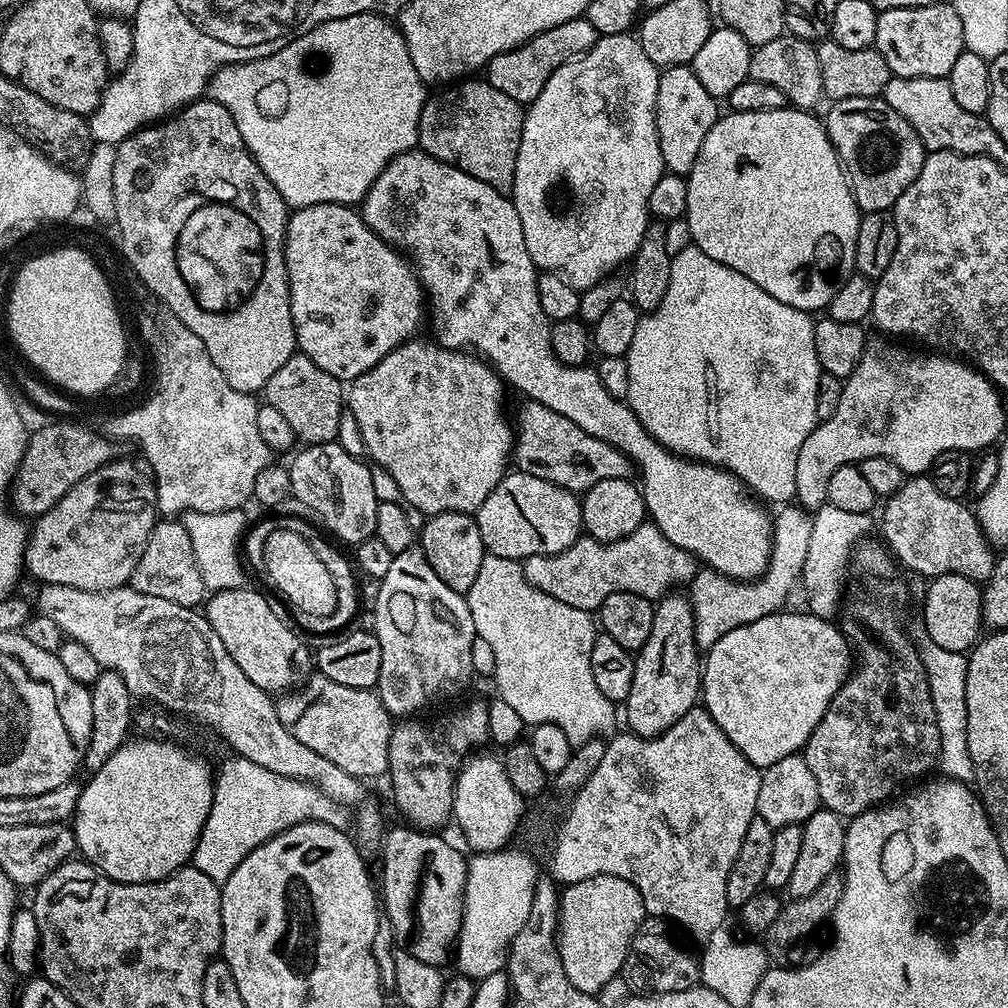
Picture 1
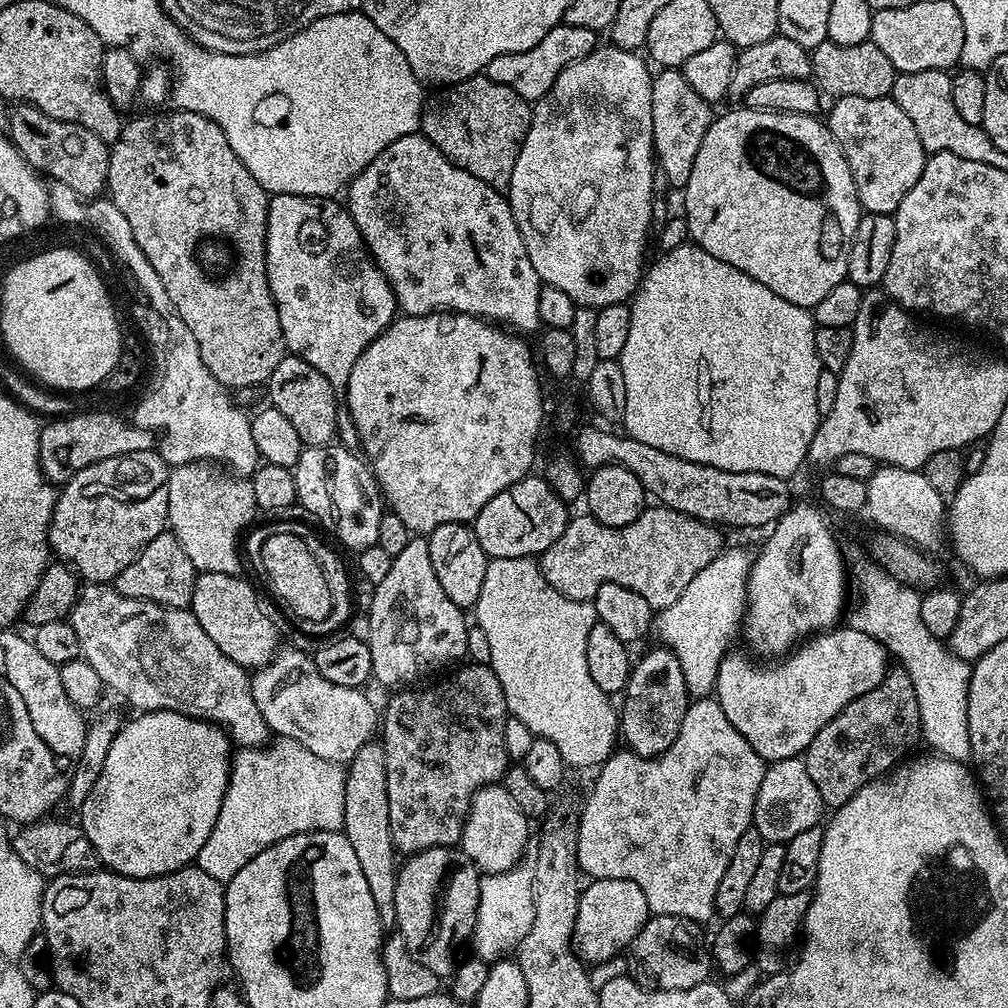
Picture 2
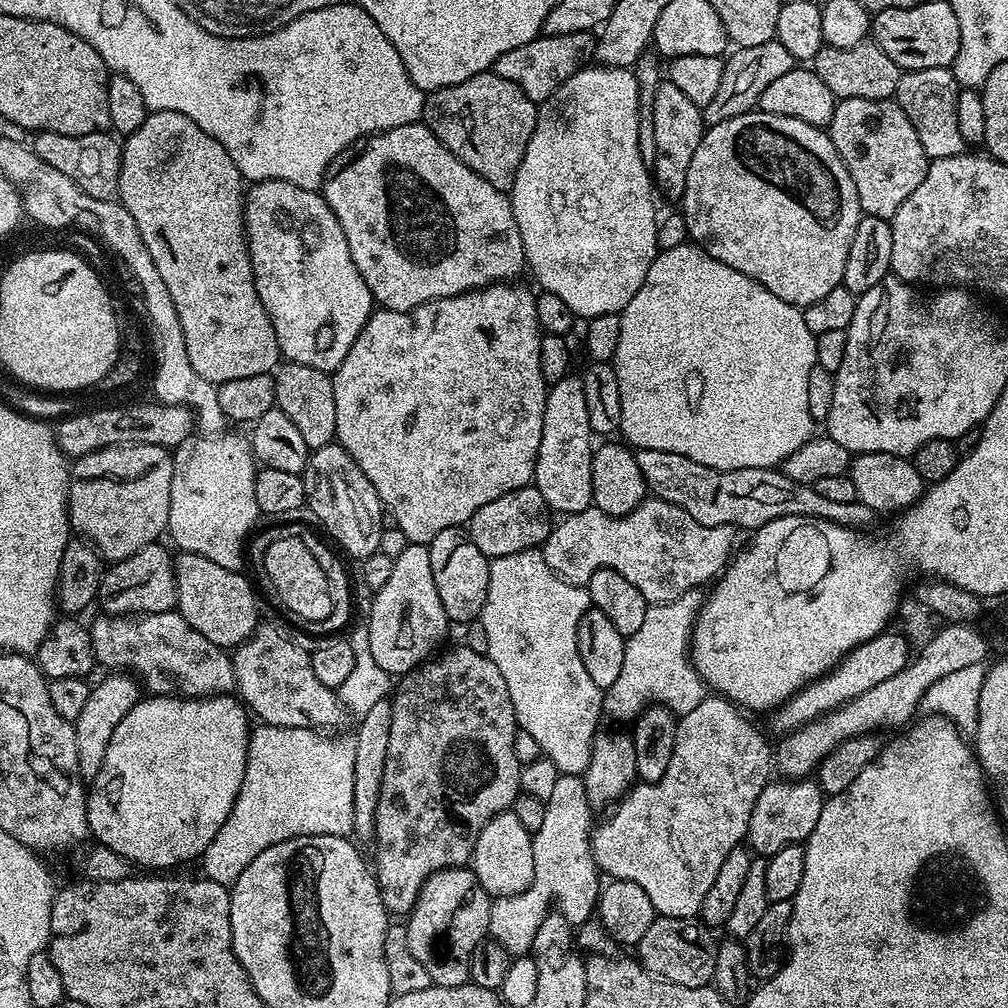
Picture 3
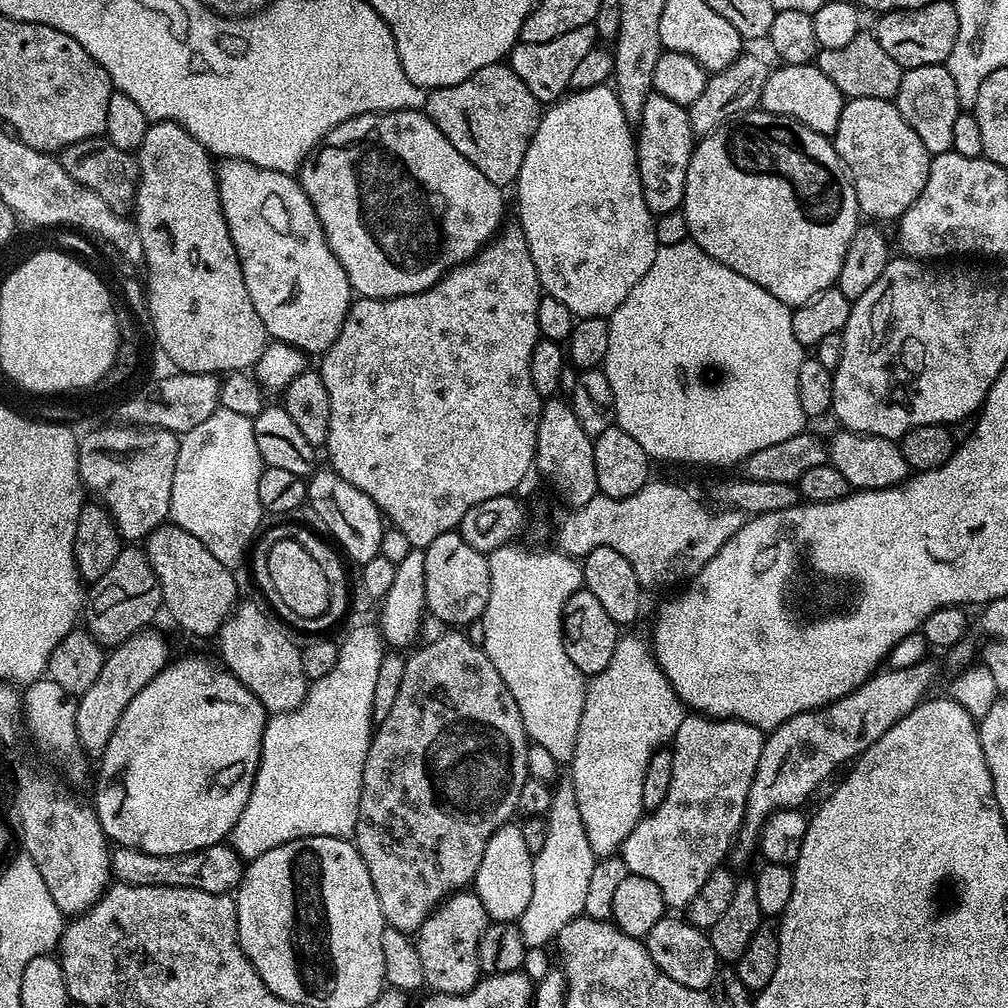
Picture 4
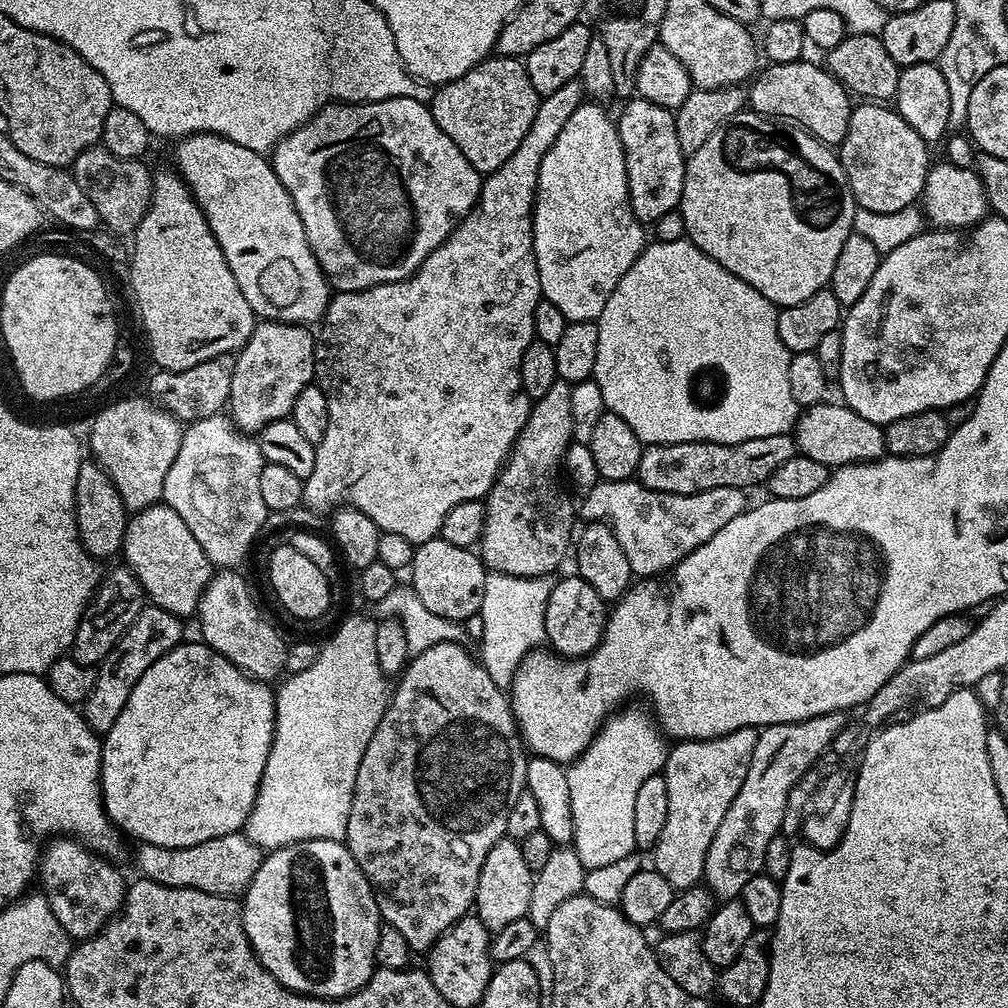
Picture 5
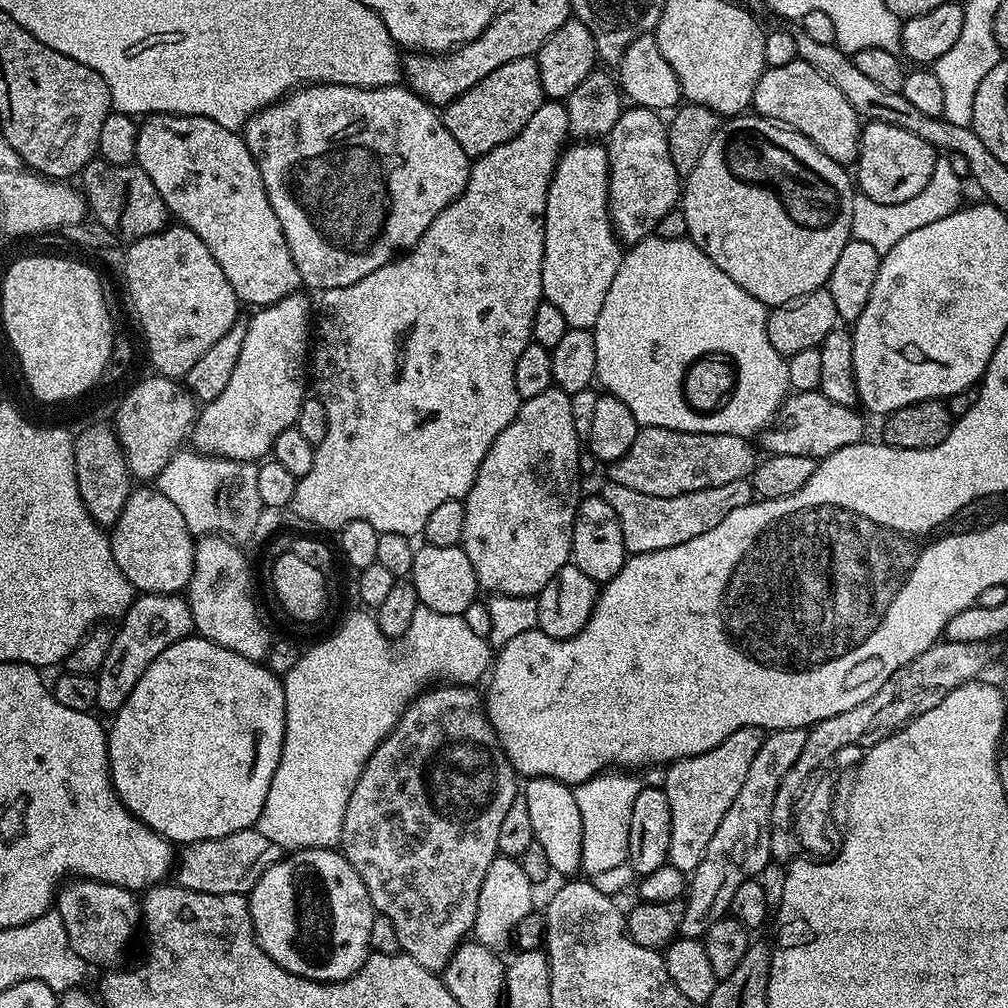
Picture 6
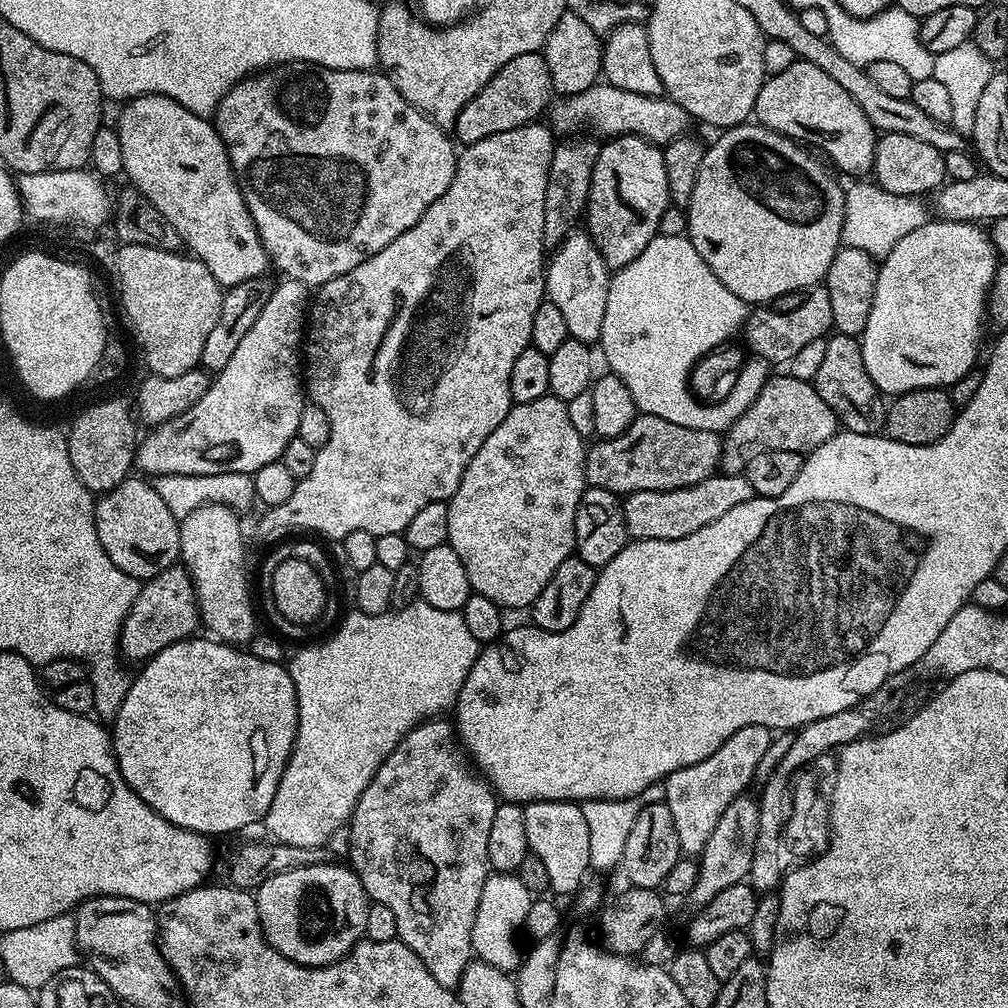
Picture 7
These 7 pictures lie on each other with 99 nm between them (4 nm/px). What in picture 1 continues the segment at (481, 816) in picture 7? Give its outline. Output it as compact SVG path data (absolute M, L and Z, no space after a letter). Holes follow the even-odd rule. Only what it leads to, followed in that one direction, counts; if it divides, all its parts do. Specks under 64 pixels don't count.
M482 699L472 700L437 720L418 720L404 718L393 727L390 734L390 758L387 775L392 776L392 796L396 799L396 808L405 816L409 825L420 830L440 830L444 823L453 819L452 803L456 789L456 773L461 764L477 751L479 744L489 743L490 714L487 703Z

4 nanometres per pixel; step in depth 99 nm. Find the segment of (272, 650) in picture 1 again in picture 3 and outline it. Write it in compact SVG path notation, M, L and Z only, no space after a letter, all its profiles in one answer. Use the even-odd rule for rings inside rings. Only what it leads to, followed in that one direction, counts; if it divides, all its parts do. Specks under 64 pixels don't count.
M180 552L175 557L176 569L176 606L180 613L202 638L210 638L214 646L225 650L235 650L239 644L252 637L256 625L261 619L256 609L256 596L252 593L252 584L244 577L243 571L226 570L202 554Z

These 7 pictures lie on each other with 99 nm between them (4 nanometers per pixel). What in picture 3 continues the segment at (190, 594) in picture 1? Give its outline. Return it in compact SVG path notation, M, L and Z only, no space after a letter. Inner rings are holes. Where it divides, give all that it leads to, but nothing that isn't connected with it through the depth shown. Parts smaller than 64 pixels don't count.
M157 542L150 546L142 546L130 558L122 558L115 561L105 571L104 577L100 579L100 595L98 604L101 604L103 611L109 616L138 616L145 612L158 614L159 612L171 612L176 606L176 569L174 567L173 553L168 553L163 548L163 543Z

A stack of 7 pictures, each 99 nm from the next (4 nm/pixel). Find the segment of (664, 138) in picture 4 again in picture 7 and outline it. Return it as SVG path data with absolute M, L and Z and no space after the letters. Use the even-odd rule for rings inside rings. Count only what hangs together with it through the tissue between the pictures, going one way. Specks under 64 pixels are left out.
M641 136L605 139L600 144L600 153L592 171L586 231L609 269L615 270L634 262L634 258L646 250L649 242L658 235L662 210L668 207L670 201L663 147Z

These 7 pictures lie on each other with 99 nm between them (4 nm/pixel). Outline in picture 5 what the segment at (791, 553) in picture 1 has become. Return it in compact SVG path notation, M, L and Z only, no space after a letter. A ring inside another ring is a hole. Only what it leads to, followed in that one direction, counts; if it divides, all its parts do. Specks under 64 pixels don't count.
M617 711L605 720L590 746L566 770L574 822L572 847L585 871L614 866L635 851L635 795L646 778L659 775L670 751L659 723L644 712Z

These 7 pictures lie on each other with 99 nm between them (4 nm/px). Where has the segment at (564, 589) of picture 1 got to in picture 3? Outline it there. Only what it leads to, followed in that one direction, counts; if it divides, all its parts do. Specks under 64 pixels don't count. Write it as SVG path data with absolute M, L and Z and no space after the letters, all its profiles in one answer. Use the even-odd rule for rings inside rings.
M645 498L633 512L625 516L611 516L591 506L581 513L565 515L560 521L553 527L542 545L546 562L550 570L554 570L554 574L558 574L566 582L584 586L594 574L594 570L599 568L618 570L618 574L622 574L626 582L638 586L642 598L646 598L649 604L674 602L674 598L686 594L692 588L700 588L704 583L707 585L715 581L728 567L737 547L735 544L738 532L735 527L702 526L686 510L655 498Z

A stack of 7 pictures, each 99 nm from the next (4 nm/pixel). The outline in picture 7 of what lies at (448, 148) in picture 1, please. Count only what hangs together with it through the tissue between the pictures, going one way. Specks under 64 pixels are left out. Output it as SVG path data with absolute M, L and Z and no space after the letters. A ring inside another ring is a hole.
M543 51L518 54L518 58L510 58L510 62L506 62L506 66L502 66L486 86L482 86L478 95L462 106L454 125L455 139L467 146L482 138L490 138L490 134L502 134L502 130L514 130L533 123L539 117L536 115L544 107L549 107L548 99L553 99L553 96L550 66L546 66Z

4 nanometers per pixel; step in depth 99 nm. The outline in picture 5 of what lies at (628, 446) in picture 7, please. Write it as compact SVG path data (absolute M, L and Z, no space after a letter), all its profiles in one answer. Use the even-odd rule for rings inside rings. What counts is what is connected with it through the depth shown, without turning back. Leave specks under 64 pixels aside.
M774 434L770 438L754 438L750 442L737 444L719 444L718 442L674 442L673 444L649 444L645 447L642 458L638 462L635 479L655 492L666 494L698 494L702 490L714 490L718 486L730 486L751 490L755 484L767 485L770 474L782 466L782 462L790 462L798 454L795 439L788 434Z

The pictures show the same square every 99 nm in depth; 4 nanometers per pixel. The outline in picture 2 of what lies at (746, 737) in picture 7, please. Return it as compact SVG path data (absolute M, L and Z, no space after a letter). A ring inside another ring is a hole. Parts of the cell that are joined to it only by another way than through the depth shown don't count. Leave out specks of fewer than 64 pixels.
M715 698L693 699L686 710L686 718L682 718L682 730L678 730L678 738L674 738L674 746L670 746L670 750L666 750L661 756L650 757L639 756L627 750L616 750L599 766L596 785L593 786L588 801L583 801L580 826L576 829L576 863L581 873L598 880L626 878L635 882L642 894L646 894L649 913L677 916L693 922L713 919L716 910L714 894L718 894L718 882L722 882L722 874L726 874L726 866L730 866L730 857L734 855L734 845L738 838L742 838L744 831L752 827L754 802L758 798L758 786L762 786L765 767L766 762L754 750L754 746L750 746L750 742L746 742L746 738L742 738L742 734L734 730L730 718L726 718L722 706Z

